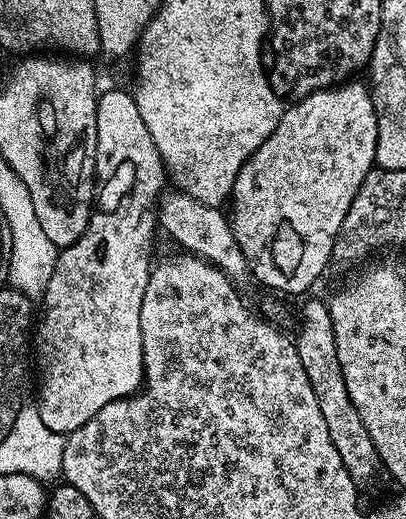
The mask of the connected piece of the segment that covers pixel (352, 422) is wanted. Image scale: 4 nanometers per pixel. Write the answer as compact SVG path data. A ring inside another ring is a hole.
M310 299L303 305L302 328L296 334L296 346L300 365L304 365L304 373L308 373L308 385L312 385L312 393L316 393L316 405L320 405L324 425L328 425L328 437L332 437L332 445L336 445L336 453L340 453L348 477L352 477L359 492L376 490L382 482L387 482L386 466L380 461L380 453L376 453L376 445L372 445L372 437L368 437L368 429L364 429L364 421L360 421L360 413L356 413L356 405L352 405L352 397L348 397L340 357L336 357L330 308L323 300L321 303L318 299Z

